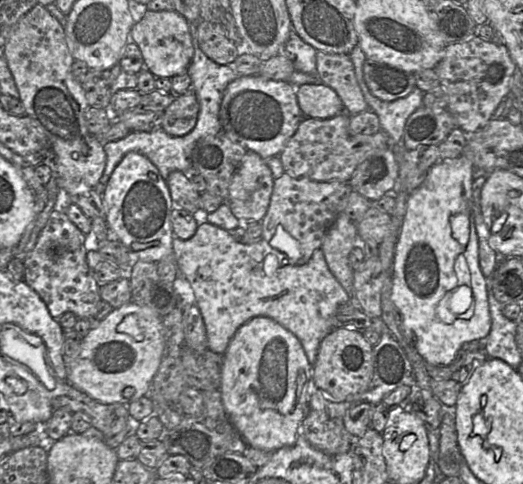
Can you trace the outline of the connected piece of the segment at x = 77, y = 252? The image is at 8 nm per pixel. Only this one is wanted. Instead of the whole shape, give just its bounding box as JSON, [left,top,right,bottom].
[23,210,101,320]

